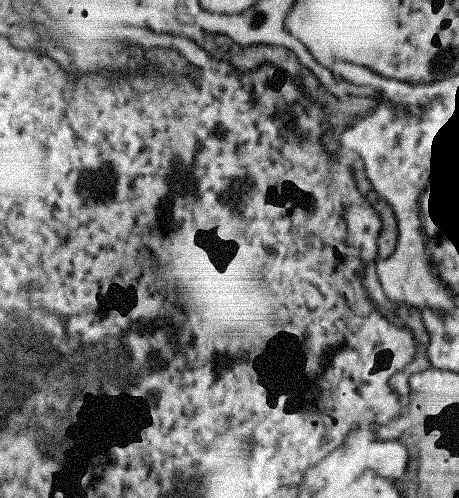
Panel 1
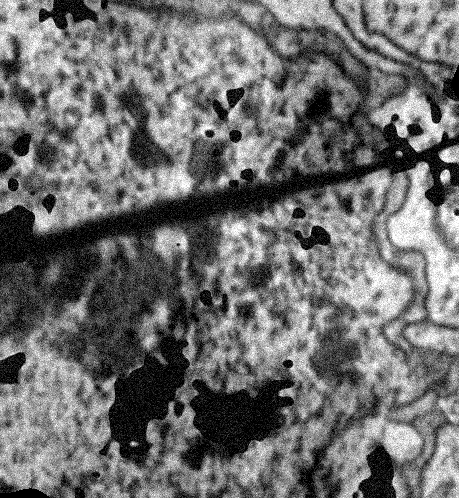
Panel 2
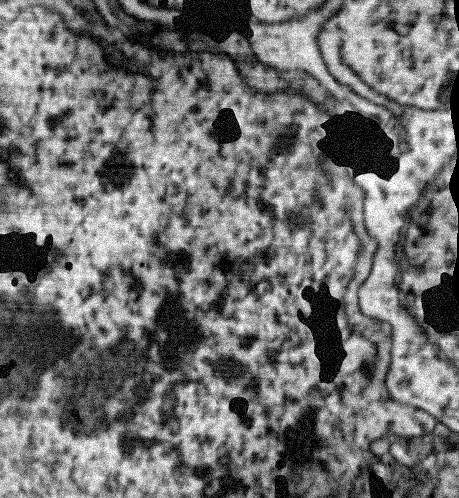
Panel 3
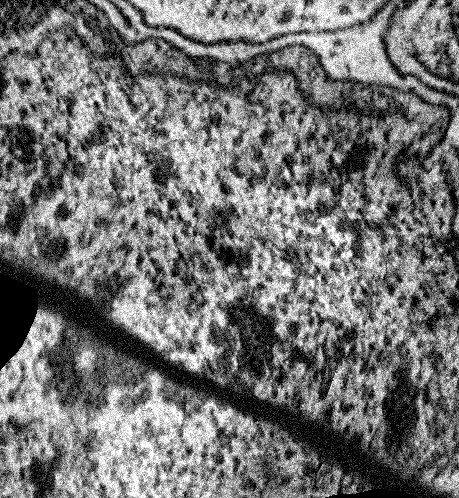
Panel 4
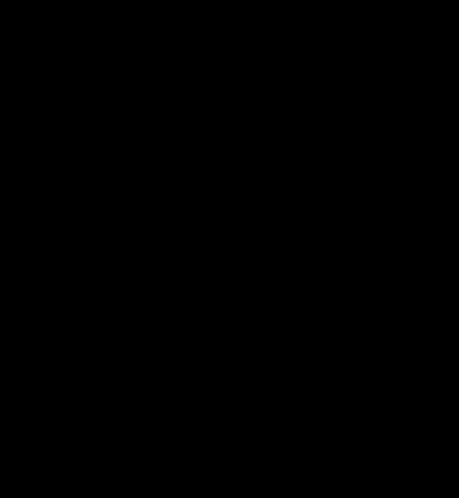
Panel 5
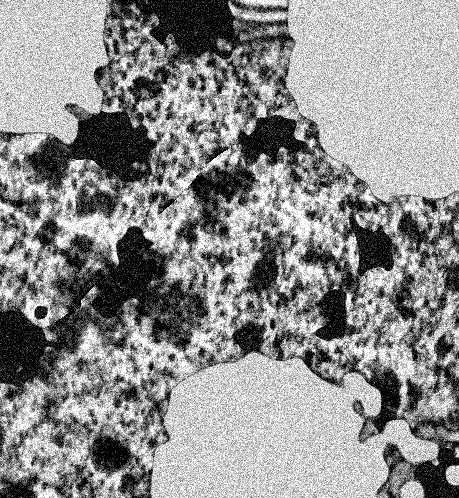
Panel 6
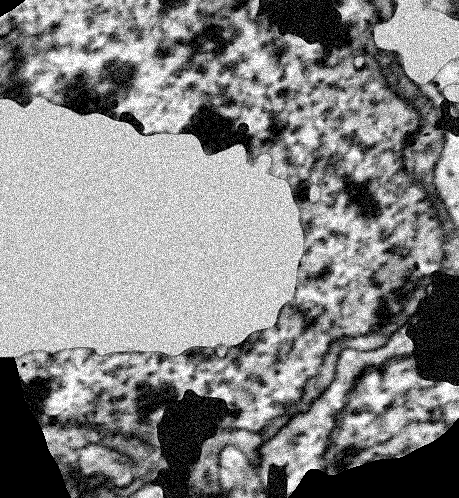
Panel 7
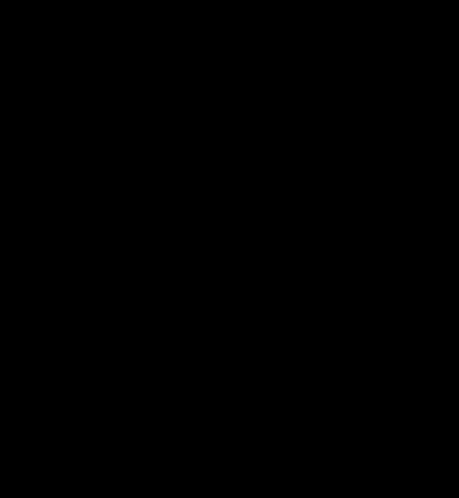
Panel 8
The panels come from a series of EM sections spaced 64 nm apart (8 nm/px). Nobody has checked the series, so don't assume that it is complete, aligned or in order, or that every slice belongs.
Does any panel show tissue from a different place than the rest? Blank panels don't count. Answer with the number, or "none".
none

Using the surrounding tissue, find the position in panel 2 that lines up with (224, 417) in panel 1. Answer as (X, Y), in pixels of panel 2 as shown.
(243, 378)

